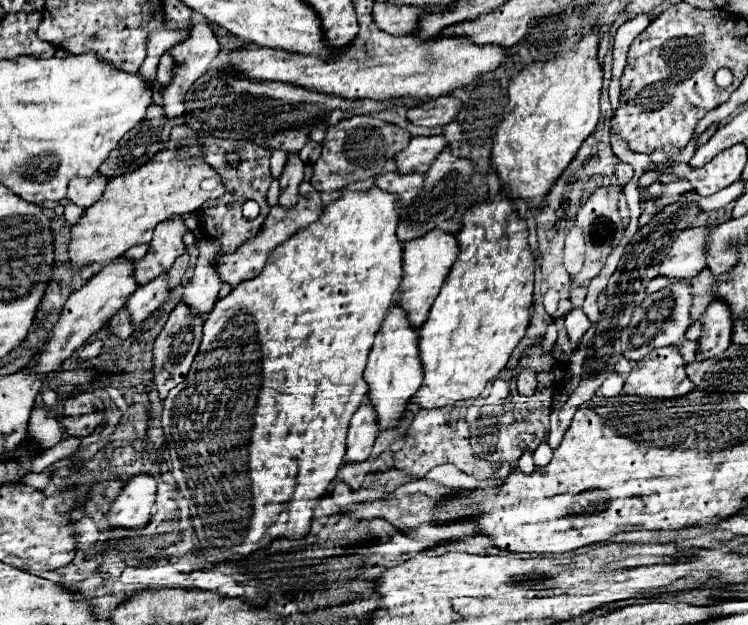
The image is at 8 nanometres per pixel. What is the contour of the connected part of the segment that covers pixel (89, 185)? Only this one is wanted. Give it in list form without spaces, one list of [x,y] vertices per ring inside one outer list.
[[[99,174],[91,176],[91,178],[73,178],[69,182],[67,198],[81,208],[89,208],[91,204],[95,204],[99,200],[99,196],[105,190],[105,184],[107,184],[107,180]]]

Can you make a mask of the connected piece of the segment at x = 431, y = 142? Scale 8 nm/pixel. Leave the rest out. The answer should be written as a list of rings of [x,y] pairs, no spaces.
[[[415,136],[411,138],[409,146],[405,150],[401,150],[399,154],[395,154],[395,166],[397,166],[397,174],[425,174],[431,166],[431,162],[437,158],[439,152],[443,152],[447,148],[445,138],[443,136]]]

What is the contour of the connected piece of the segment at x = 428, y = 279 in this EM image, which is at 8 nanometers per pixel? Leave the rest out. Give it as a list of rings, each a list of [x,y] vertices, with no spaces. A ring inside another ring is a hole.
[[[431,230],[431,234],[425,234],[423,238],[417,238],[415,242],[405,242],[403,280],[401,280],[397,296],[393,298],[393,304],[403,308],[403,312],[407,314],[407,318],[415,330],[419,330],[421,324],[427,320],[431,304],[437,298],[441,284],[457,258],[457,252],[459,250],[457,250],[455,234],[445,234],[443,230]]]

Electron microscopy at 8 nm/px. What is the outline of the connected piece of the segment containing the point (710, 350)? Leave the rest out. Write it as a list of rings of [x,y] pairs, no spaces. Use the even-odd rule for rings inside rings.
[[[711,302],[701,316],[703,332],[699,336],[701,358],[715,358],[731,346],[731,314],[725,302]]]

